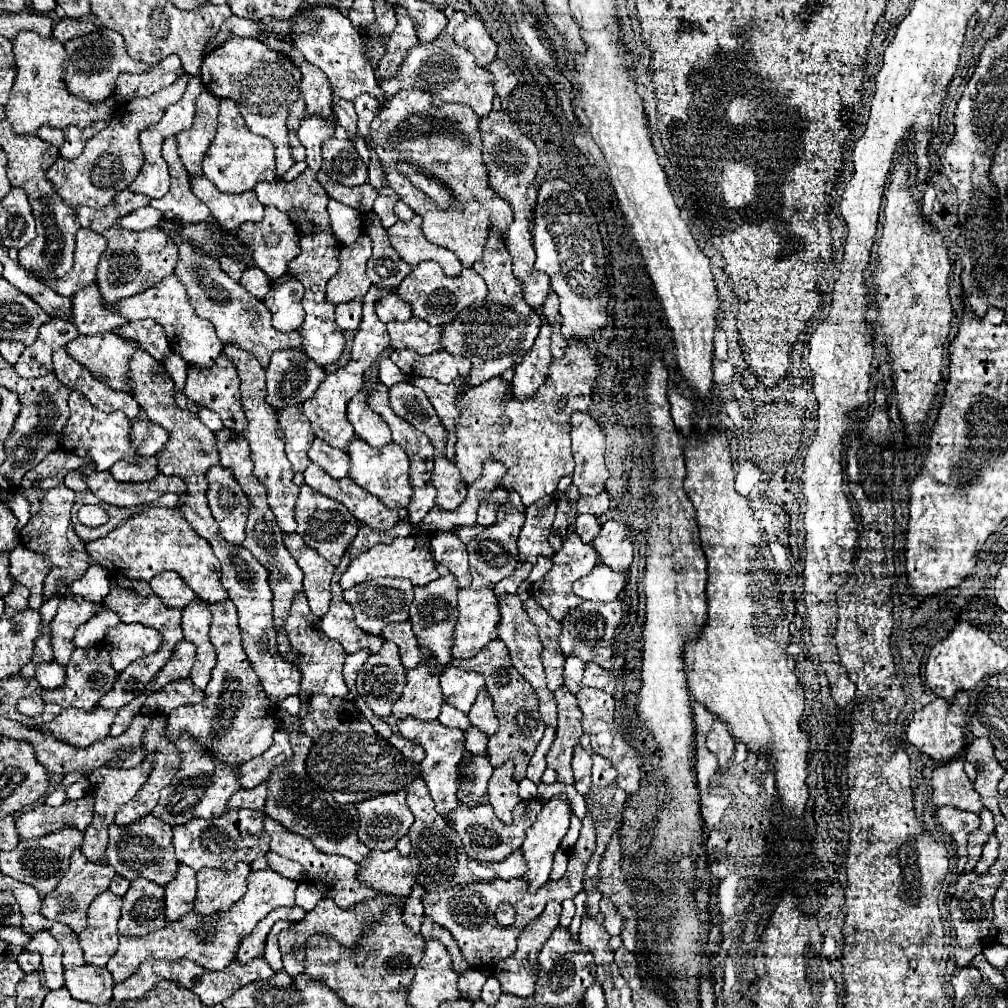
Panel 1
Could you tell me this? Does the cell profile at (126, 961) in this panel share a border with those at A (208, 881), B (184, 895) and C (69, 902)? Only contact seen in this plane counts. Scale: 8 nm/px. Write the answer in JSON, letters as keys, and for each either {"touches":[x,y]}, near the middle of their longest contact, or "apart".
{"A":{"touches":[228,907]},"B":{"touches":[181,917]},"C":"apart"}

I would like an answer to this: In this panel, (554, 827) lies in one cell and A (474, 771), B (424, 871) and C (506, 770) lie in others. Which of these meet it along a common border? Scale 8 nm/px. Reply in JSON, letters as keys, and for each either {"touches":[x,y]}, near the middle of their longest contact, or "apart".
{"A":"apart","B":{"touches":[524,862]},"C":"apart"}

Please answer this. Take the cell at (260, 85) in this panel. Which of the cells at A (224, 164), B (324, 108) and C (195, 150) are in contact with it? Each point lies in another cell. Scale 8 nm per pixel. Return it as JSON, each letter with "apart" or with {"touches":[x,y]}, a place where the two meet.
{"A":{"touches":[254,133]},"B":{"touches":[300,81]},"C":{"touches":[211,93]}}

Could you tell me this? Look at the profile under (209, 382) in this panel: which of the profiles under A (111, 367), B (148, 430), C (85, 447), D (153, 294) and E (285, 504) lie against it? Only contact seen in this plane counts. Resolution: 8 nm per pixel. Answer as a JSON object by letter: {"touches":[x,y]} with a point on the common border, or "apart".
{"A":"apart","B":"apart","C":"apart","D":{"touches":[205,366]},"E":{"touches":[238,388]}}

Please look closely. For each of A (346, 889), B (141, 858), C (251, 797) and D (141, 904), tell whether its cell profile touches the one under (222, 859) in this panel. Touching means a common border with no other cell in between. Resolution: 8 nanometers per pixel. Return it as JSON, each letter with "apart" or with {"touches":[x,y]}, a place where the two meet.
{"A":{"touches":[267,832]},"B":{"touches":[173,846]},"C":{"touches":[245,808]},"D":"apart"}

